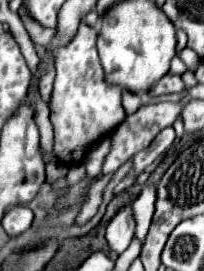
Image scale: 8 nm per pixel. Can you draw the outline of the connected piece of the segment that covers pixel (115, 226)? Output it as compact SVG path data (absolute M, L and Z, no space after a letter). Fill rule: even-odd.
M127 204L117 210L117 214L111 218L111 222L107 226L109 248L115 250L117 254L121 254L129 246L133 234L135 234L135 218L133 218L131 204Z

